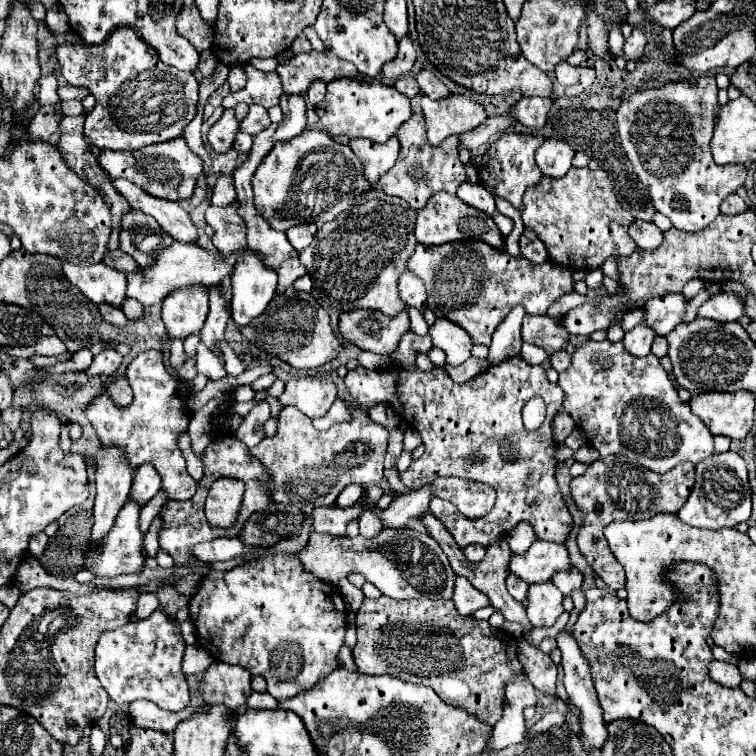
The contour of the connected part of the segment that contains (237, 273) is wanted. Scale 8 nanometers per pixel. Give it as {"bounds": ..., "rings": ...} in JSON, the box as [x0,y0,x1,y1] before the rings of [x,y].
{"bounds":[232,256,276,326],"rings":[[[242,256],[236,266],[234,266],[234,274],[232,274],[232,320],[238,326],[246,326],[250,324],[256,316],[260,316],[266,306],[270,304],[274,290],[276,290],[276,272],[266,268],[264,262],[256,256]]]}

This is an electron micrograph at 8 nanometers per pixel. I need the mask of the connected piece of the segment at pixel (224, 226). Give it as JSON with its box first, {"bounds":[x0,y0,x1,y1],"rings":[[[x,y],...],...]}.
{"bounds":[206,202,246,254],"rings":[[[238,202],[228,208],[210,206],[206,210],[206,222],[214,228],[212,244],[218,252],[230,254],[246,248],[246,226],[244,220],[236,214]]]}

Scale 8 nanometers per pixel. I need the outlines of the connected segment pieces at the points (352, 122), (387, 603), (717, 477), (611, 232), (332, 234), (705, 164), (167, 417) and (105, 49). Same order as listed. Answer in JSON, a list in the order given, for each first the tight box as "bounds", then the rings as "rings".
[{"bounds":[316,78,410,142],"rings":[[[338,78],[328,84],[326,98],[316,108],[320,116],[320,124],[332,136],[346,134],[348,138],[368,138],[372,142],[386,142],[396,134],[398,126],[402,126],[410,116],[410,98],[402,96],[394,86],[384,84],[380,80],[360,82],[354,78]]]},{"bounds":[352,596,522,726],"rings":[[[380,596],[376,600],[364,598],[360,610],[356,612],[356,628],[358,640],[352,648],[352,656],[358,672],[390,674],[404,682],[430,686],[436,690],[436,694],[442,696],[442,700],[468,710],[490,726],[502,718],[508,682],[522,672],[516,638],[494,630],[486,620],[458,614],[452,600],[394,600],[388,596]]]},{"bounds":[678,450,752,528],"rings":[[[728,450],[728,452],[716,452],[696,464],[696,486],[688,498],[688,502],[680,508],[678,518],[688,526],[698,528],[732,528],[740,522],[750,520],[752,512],[752,492],[748,486],[748,468],[740,454]]]},{"bounds":[522,168,636,270],"rings":[[[570,168],[562,178],[542,178],[524,194],[522,220],[546,244],[550,260],[568,270],[596,270],[608,256],[622,258],[636,250],[628,234],[634,216],[620,206],[604,170]]]},{"bounds":[300,188,416,316],"rings":[[[372,188],[338,218],[322,224],[312,244],[300,252],[300,262],[314,282],[312,296],[318,304],[340,312],[372,308],[388,316],[398,314],[404,308],[398,296],[398,276],[406,272],[406,260],[416,246],[414,220],[414,208],[402,198]]]},{"bounds":[616,76,746,232],"rings":[[[698,76],[696,82],[666,82],[656,90],[640,90],[626,98],[616,116],[618,116],[618,134],[622,140],[622,148],[626,150],[628,160],[634,166],[636,176],[648,188],[652,204],[658,212],[670,218],[674,228],[694,232],[706,228],[718,214],[720,204],[726,196],[734,194],[746,178],[746,168],[742,164],[718,166],[710,154],[710,138],[714,130],[714,116],[718,102],[718,86],[714,76]]]},{"bounds":[86,350,196,500],"rings":[[[146,350],[136,356],[125,375],[134,392],[132,404],[116,406],[110,394],[102,392],[102,396],[86,408],[86,418],[94,426],[102,444],[114,444],[126,450],[126,458],[134,468],[144,462],[152,462],[162,476],[162,490],[168,492],[170,500],[190,500],[196,492],[196,480],[188,474],[184,456],[176,444],[176,436],[188,428],[186,404],[176,396],[178,382],[168,374],[158,350]]]},{"bounds":[56,28,198,150],"rings":[[[116,28],[98,46],[60,44],[56,58],[68,84],[86,86],[96,98],[94,110],[86,116],[84,134],[100,150],[138,150],[174,140],[196,114],[198,82],[194,74],[170,76],[170,66],[162,64],[132,28]]]}]

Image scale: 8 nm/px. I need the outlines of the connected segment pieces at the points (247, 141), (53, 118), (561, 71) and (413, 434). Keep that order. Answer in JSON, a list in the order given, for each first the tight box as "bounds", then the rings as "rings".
[{"bounds":[234,130,252,154],"rings":[[[240,130],[238,136],[236,136],[236,142],[234,142],[234,150],[242,152],[242,154],[248,154],[250,148],[252,148],[252,136]]]},{"bounds":[30,102,62,144],"rings":[[[60,102],[58,104],[46,104],[40,106],[40,110],[36,112],[36,116],[30,122],[30,134],[50,142],[50,144],[58,144],[60,140],[60,128],[58,128],[58,120],[62,120],[62,108]]]},{"bounds":[554,62,580,86],"rings":[[[562,62],[558,64],[558,68],[554,70],[556,74],[556,80],[562,84],[562,86],[574,86],[580,82],[580,74],[576,70],[576,66],[570,66],[568,62]]]},{"bounds":[404,428,422,452],"rings":[[[408,428],[406,434],[404,434],[404,450],[406,452],[412,452],[416,446],[420,446],[422,440],[420,440],[420,434],[414,430],[414,428]]]}]

